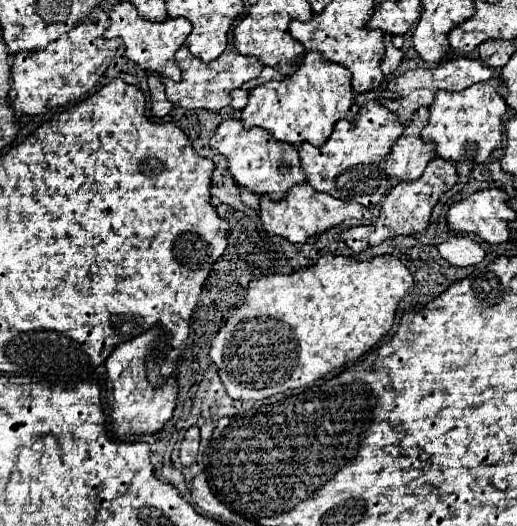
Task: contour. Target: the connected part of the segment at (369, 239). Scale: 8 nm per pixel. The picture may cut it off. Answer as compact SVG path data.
M440 157L432 159L428 163L424 175L418 181L410 181L410 183L402 181L386 195L382 209L380 209L380 217L376 219L374 225L360 225L360 227L346 229L342 233L342 239L354 253L360 253L360 251L366 251L368 247L380 245L386 239L394 239L398 235L414 235L418 231L424 231L430 225L430 215L432 215L432 209L438 203L440 195L444 195L448 189L452 189L456 185L456 181L458 181L458 173L452 163L440 161Z

